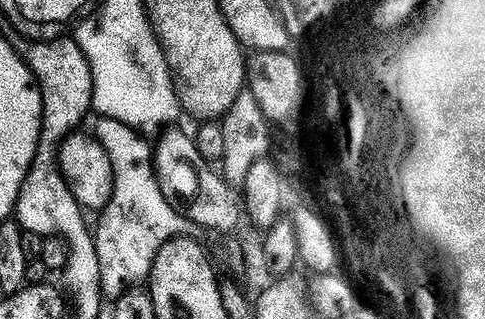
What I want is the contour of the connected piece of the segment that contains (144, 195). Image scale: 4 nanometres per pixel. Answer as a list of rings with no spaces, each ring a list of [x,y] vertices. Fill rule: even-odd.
[[[104,118],[97,120],[96,139],[110,156],[115,188],[109,205],[95,226],[94,240],[99,254],[100,274],[105,278],[105,291],[115,300],[128,288],[142,287],[151,277],[161,247],[190,232],[190,219],[181,216],[156,177],[153,148],[148,139],[132,126]]]

